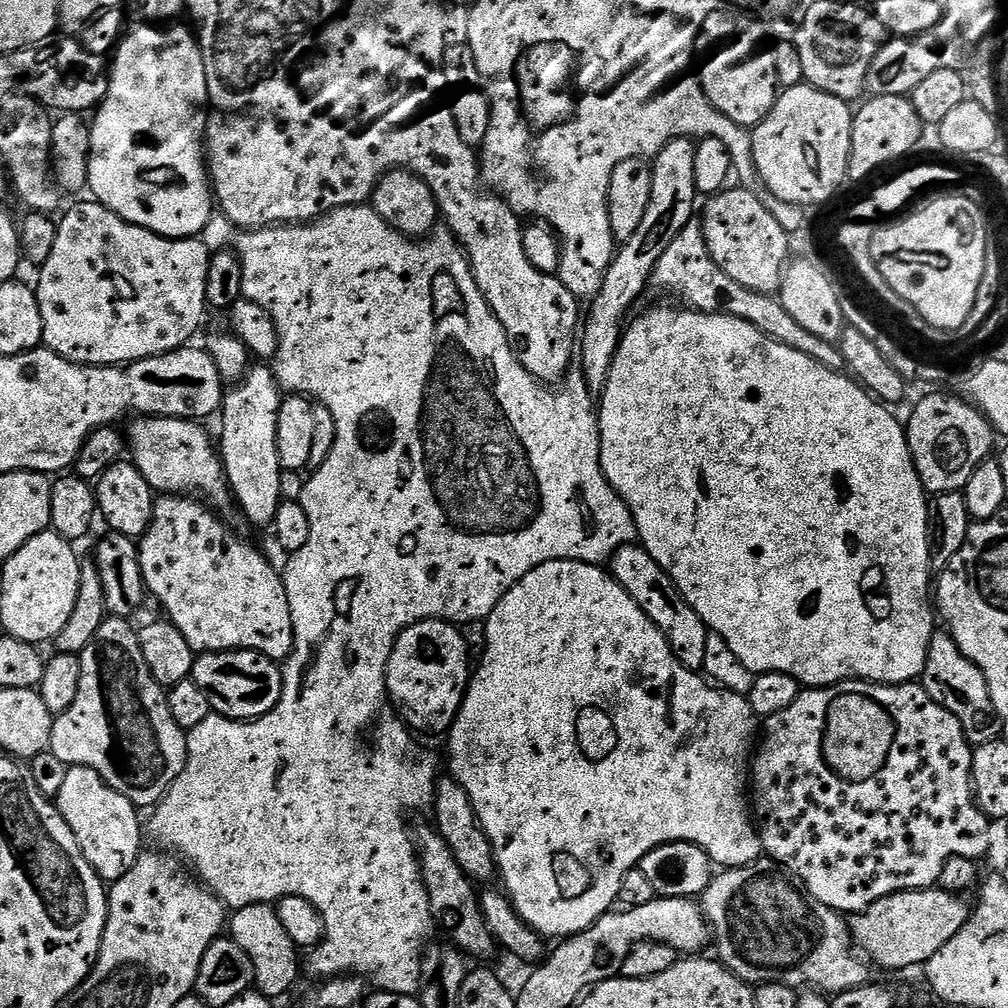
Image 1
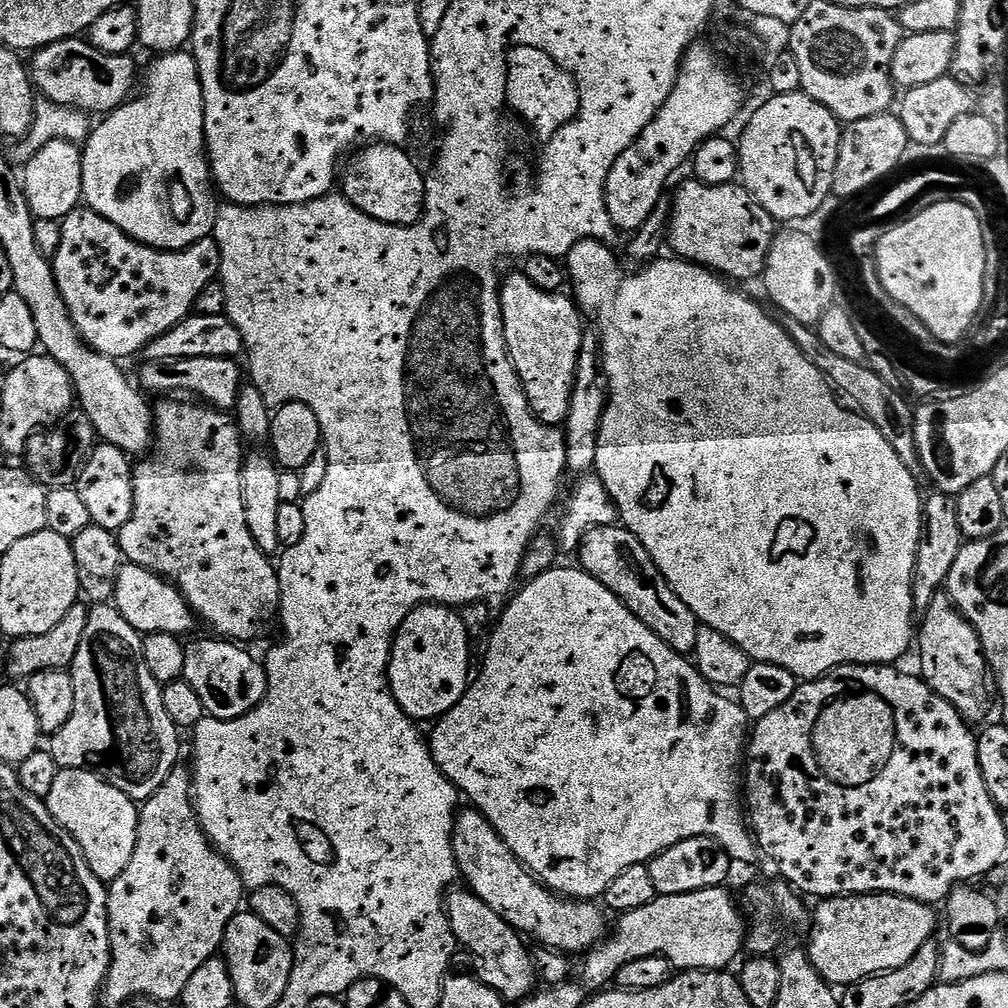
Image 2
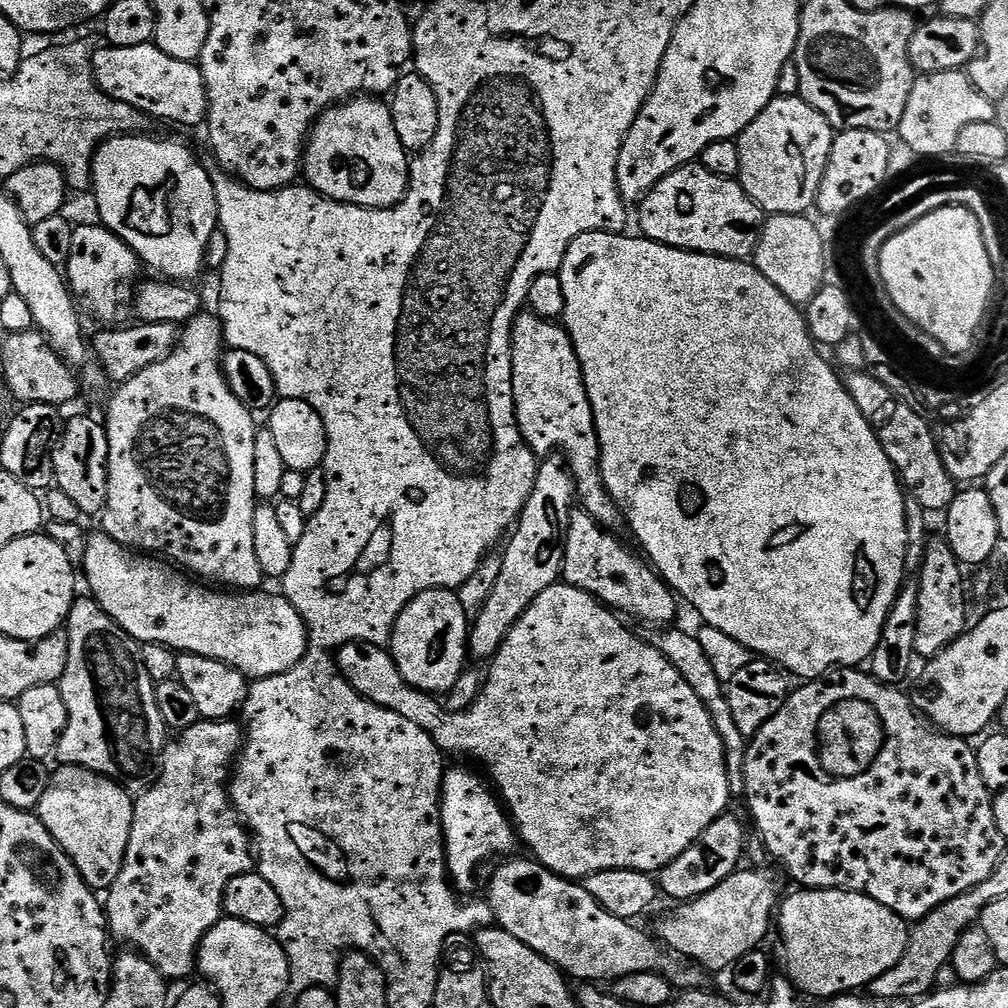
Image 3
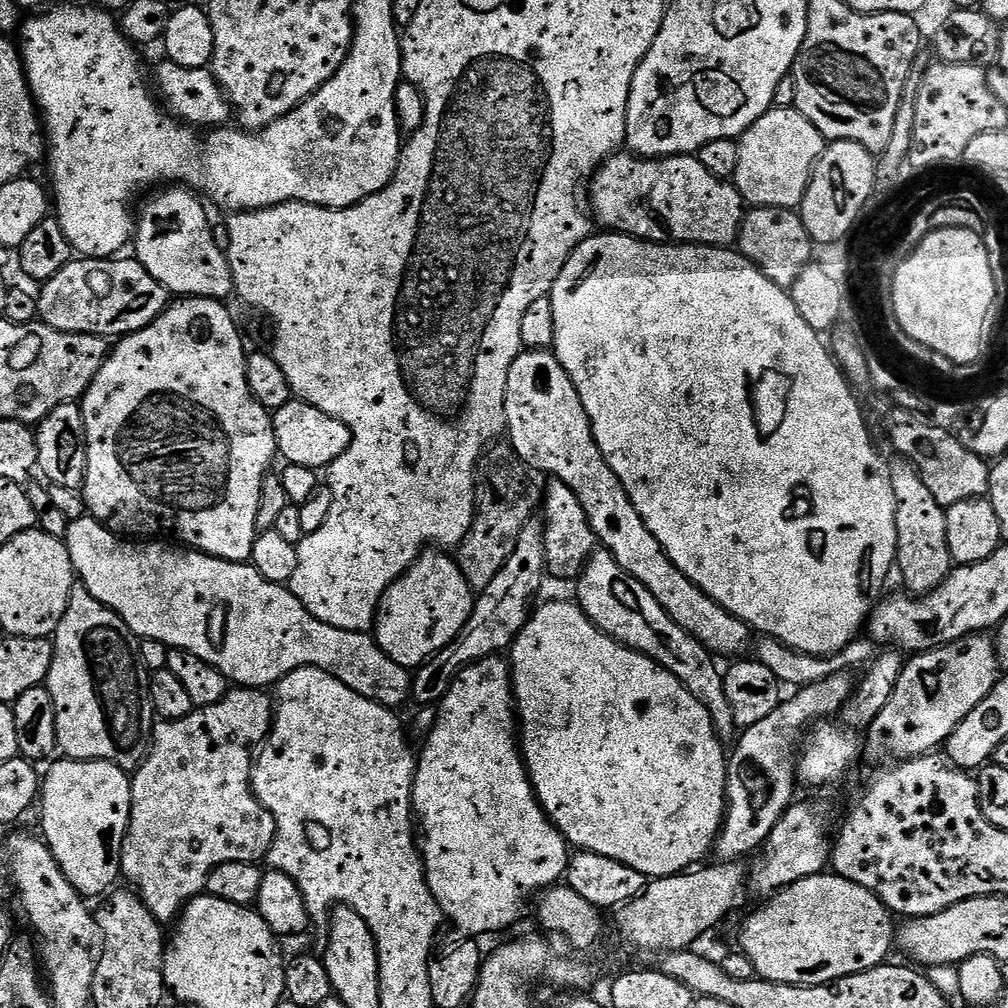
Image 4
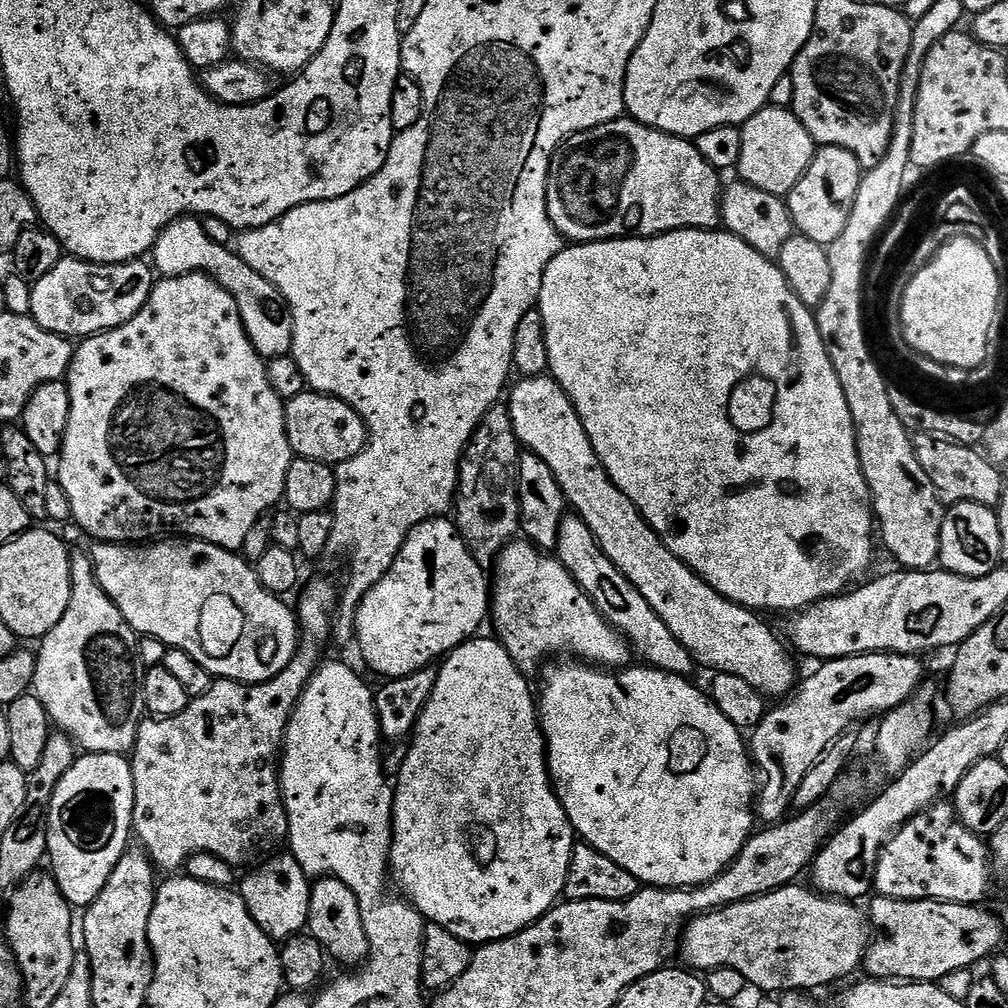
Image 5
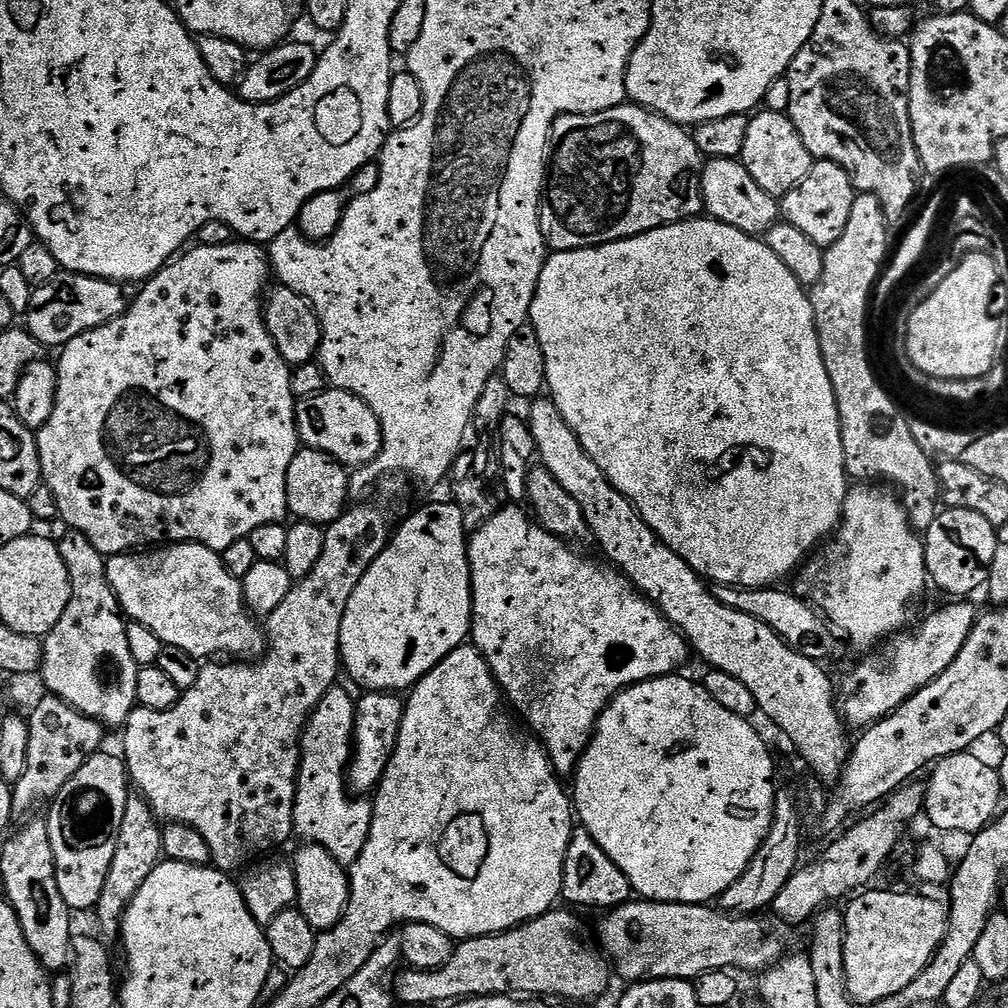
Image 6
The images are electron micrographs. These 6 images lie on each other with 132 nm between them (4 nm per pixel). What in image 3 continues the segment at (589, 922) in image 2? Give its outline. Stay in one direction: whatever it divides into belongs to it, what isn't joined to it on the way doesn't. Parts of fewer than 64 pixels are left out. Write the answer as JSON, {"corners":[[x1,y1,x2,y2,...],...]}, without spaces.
{"corners":[[516,858,497,863,500,865,488,880,486,899,496,924,514,934,518,942,526,942,530,950,542,954,565,977,576,982,615,982,626,974,657,972,676,990,705,987,706,972,701,965,668,947,655,935,647,936,635,923,614,918,614,914,590,898,583,883,552,872,535,859,512,859]]}

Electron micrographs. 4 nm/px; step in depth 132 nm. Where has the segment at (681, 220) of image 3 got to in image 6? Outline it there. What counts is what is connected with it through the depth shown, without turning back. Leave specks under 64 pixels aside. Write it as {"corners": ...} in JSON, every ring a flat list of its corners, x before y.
{"corners":[[625,102,589,116,560,116,552,123,552,136,555,137,554,151,540,201,542,234,545,245,552,252,597,248,599,244,625,240,655,228,665,228,668,224,679,224,681,220,691,220,704,212,700,174,706,160,687,127,639,104]]}

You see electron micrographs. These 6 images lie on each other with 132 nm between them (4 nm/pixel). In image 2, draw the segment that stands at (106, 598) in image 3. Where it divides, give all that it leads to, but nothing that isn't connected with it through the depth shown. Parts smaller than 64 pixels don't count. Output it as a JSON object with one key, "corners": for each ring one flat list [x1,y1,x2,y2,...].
{"corners":[[127,562,120,565,114,589,114,607,120,611,122,618,126,618,126,622,130,622,130,626,134,626,141,634,161,632,184,638,192,628,192,620,194,621,194,613,188,607,188,599,175,584,156,572]]}

